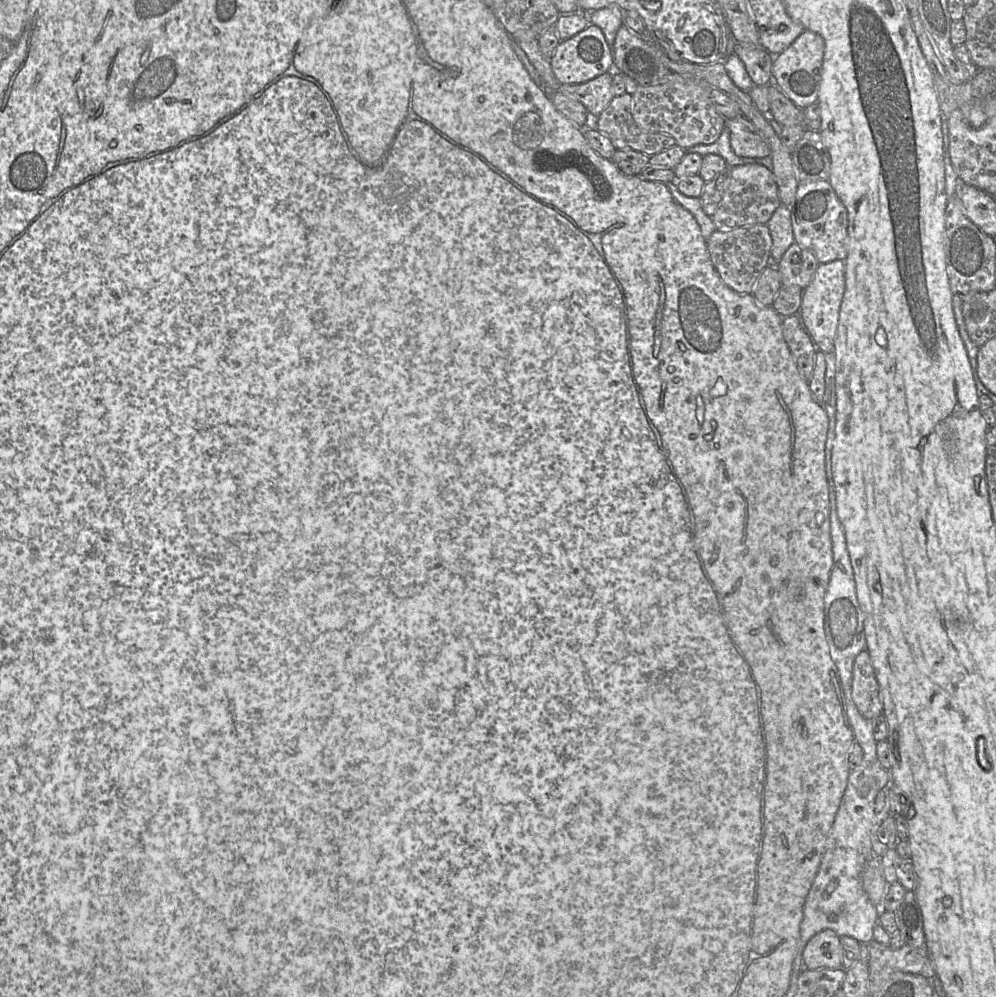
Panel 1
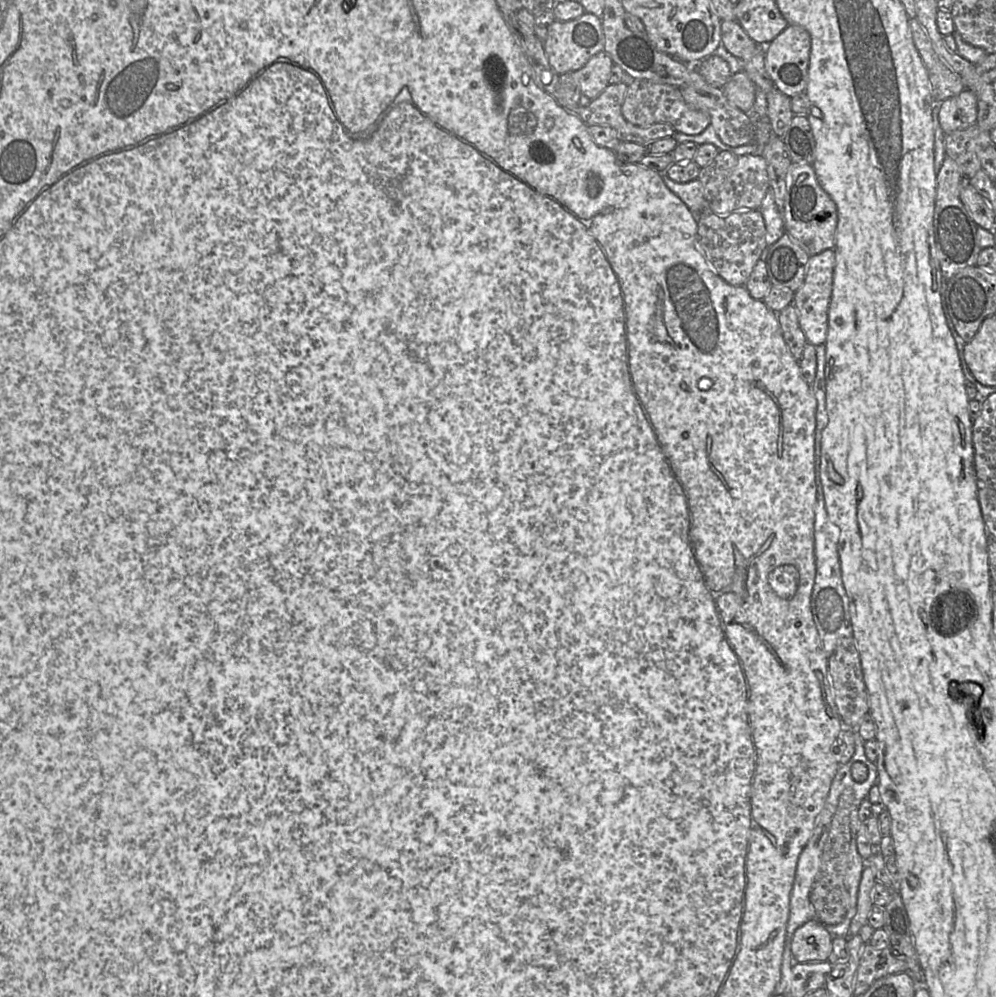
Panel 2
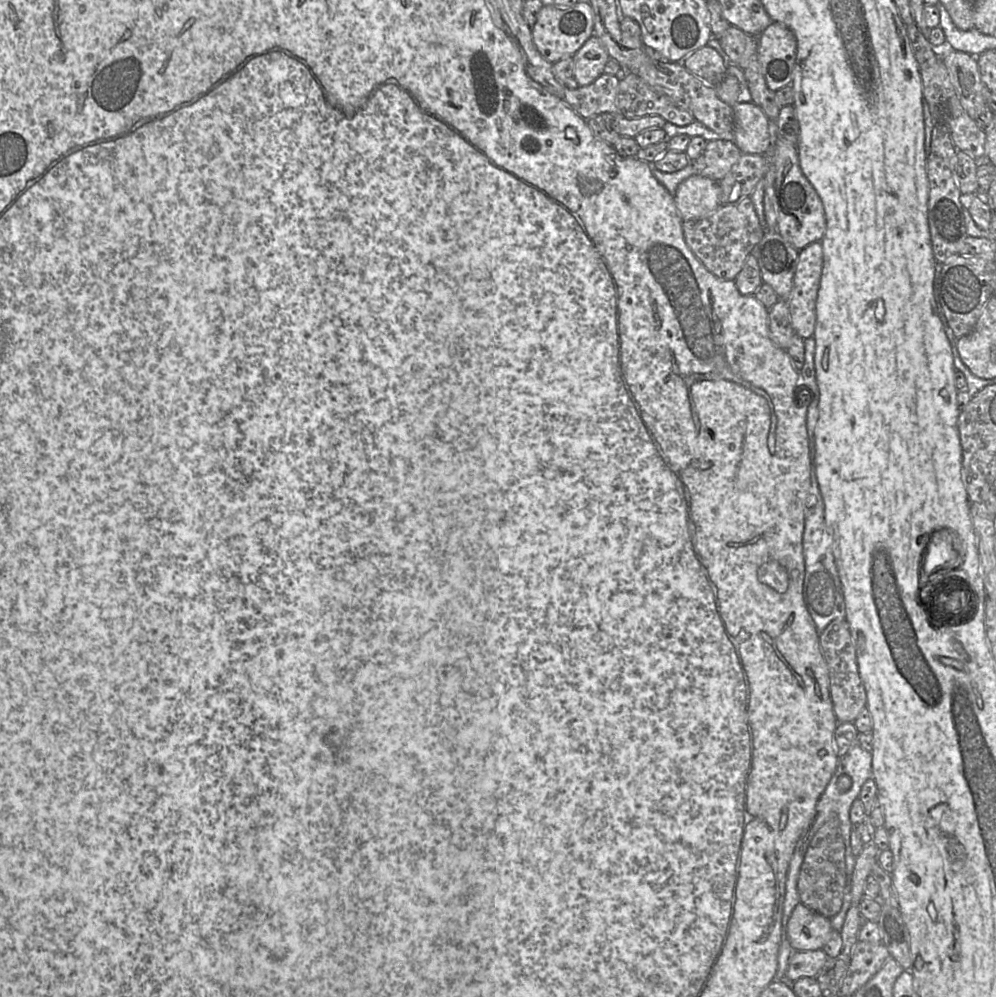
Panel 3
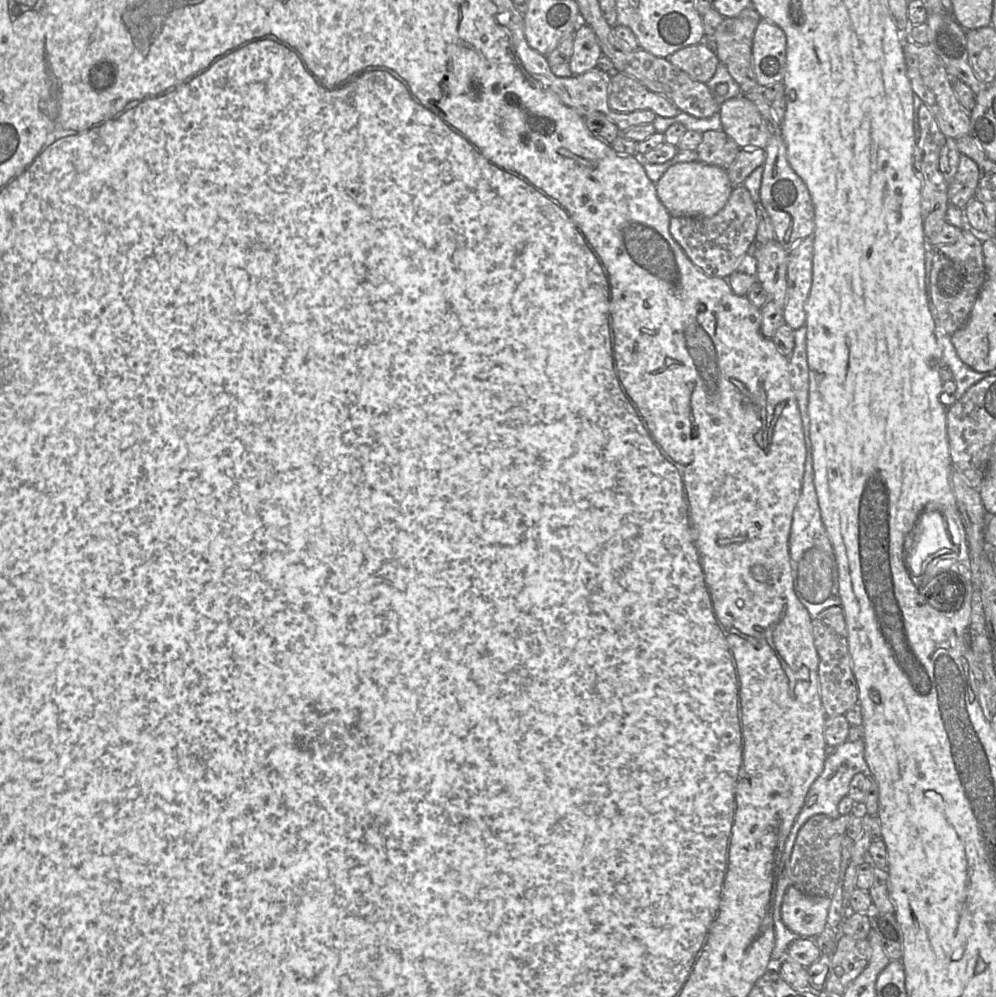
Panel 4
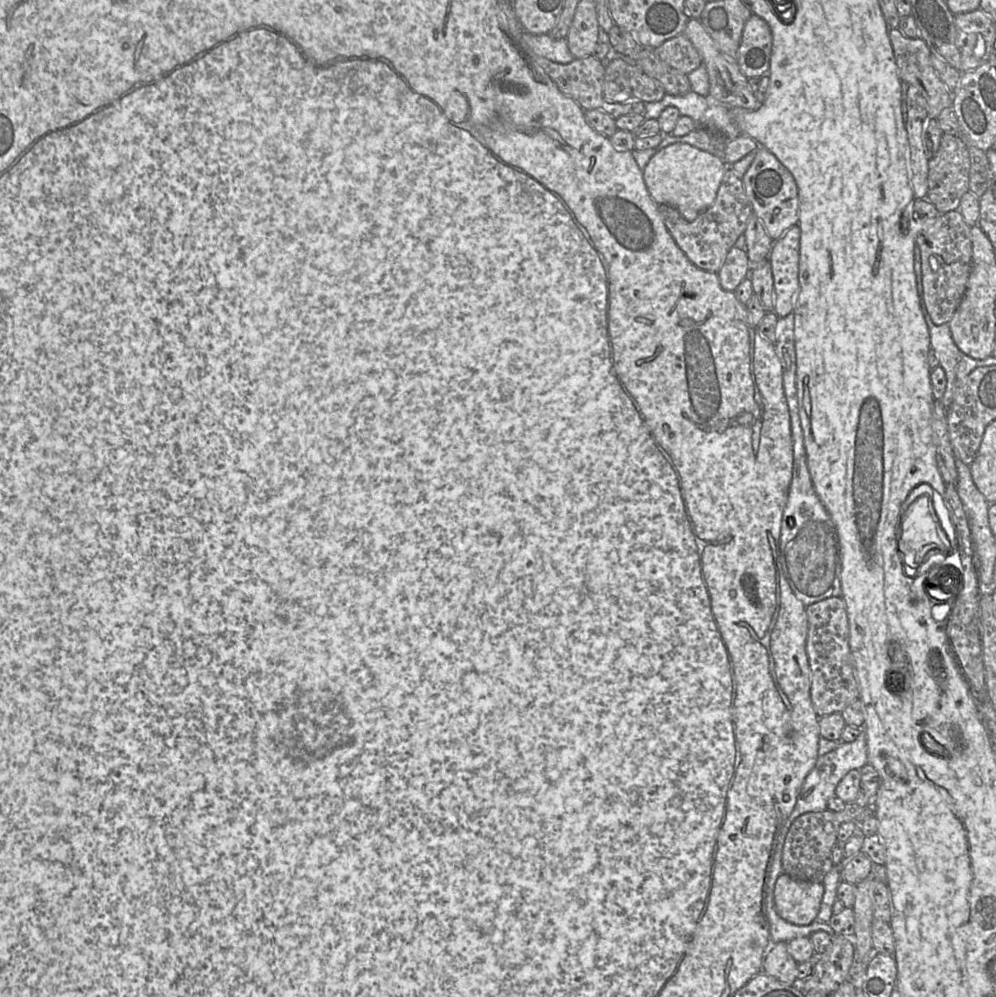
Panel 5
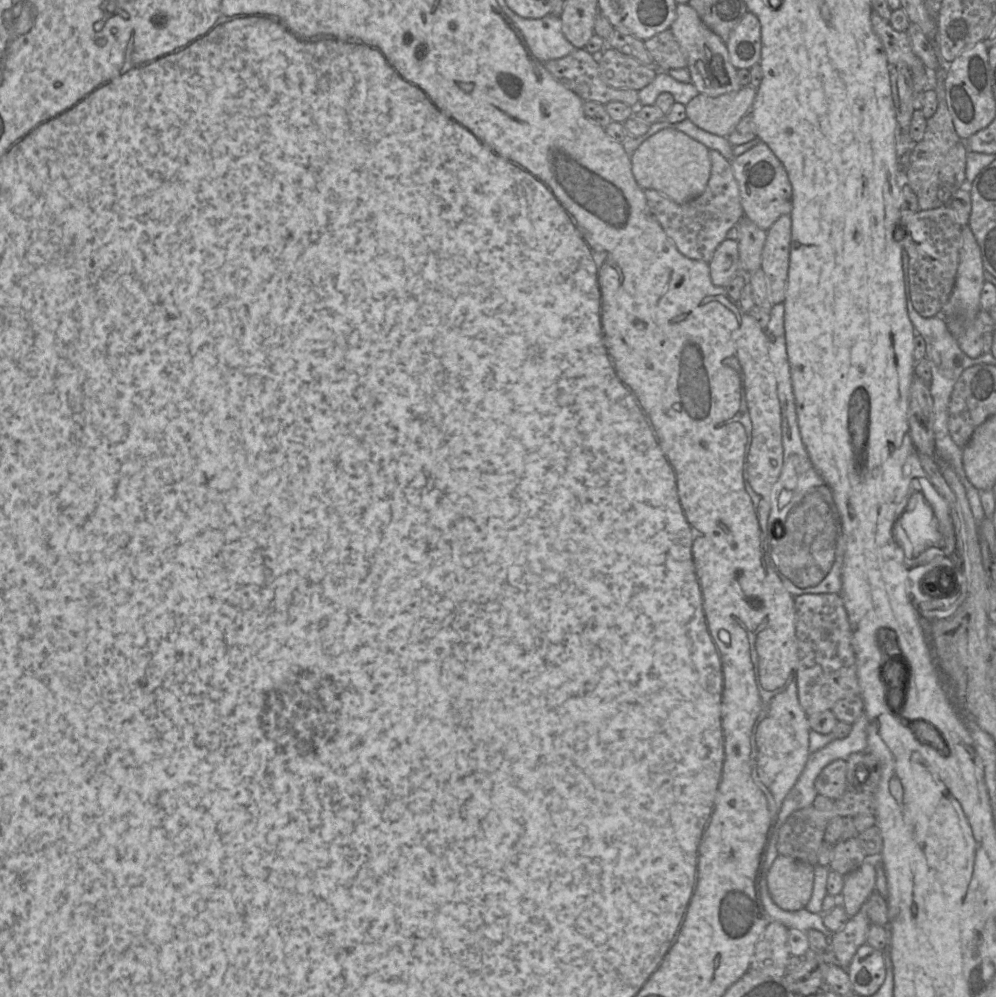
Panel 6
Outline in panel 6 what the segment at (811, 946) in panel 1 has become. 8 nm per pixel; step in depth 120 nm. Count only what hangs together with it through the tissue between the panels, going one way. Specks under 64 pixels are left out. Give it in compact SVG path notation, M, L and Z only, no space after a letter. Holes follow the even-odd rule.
M778 855L766 874L773 902L782 910L805 909L812 896L814 867L788 856Z

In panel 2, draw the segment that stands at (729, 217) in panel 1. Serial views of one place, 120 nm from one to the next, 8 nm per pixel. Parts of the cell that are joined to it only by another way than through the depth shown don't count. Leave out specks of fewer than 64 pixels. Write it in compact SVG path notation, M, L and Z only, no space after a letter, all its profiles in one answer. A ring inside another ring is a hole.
M742 155L716 197L709 203L709 212L726 216L738 210L759 210L769 188L764 156Z

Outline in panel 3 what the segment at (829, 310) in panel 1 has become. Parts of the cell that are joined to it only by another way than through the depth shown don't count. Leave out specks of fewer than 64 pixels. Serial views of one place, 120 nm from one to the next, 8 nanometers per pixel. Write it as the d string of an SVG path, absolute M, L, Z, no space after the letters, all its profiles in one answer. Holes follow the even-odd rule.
M814 242L799 251L792 291L787 299L791 324L795 334L806 339L813 337L816 325L816 300L823 268L823 248L821 242Z

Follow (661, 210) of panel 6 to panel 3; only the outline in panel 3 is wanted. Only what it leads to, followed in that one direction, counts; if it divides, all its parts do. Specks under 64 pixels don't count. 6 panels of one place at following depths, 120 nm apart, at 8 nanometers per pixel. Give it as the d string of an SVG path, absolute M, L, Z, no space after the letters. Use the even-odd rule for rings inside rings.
M751 198L734 204L720 205L712 214L699 220L683 221L687 246L708 271L723 280L735 280L747 257L765 235Z

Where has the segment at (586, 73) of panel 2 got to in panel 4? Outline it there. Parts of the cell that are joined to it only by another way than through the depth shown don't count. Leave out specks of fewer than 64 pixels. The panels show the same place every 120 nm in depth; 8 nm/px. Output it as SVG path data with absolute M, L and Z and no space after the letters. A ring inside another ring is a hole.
M582 23L574 33L570 68L573 75L581 75L595 67L602 55L601 47L593 29Z

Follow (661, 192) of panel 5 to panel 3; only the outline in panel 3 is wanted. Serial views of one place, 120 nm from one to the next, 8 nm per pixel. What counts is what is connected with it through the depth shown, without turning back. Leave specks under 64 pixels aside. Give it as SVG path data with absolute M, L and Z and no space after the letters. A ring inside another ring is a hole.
M690 176L674 193L675 206L682 221L699 220L720 207L720 182L703 176Z

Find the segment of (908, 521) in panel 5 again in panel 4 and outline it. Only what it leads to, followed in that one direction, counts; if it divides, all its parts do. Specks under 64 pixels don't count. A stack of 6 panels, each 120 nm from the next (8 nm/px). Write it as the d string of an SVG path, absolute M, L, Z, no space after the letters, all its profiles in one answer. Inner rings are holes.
M930 510L922 513L917 541L908 552L908 566L914 575L922 574L933 558L953 552L952 531L941 512Z

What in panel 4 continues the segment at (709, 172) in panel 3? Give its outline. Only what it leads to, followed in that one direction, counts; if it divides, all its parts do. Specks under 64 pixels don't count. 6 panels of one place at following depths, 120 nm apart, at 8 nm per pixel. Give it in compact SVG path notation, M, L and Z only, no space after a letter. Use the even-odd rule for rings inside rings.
M710 130L702 133L701 143L694 152L678 152L670 160L670 166L676 163L699 161L728 169L739 150L740 147L723 130Z

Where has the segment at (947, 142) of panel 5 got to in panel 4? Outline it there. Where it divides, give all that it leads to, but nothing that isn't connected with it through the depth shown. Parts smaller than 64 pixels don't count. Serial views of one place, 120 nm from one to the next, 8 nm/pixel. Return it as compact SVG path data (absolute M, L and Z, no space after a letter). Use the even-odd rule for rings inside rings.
M961 154L957 171L948 185L950 205L964 208L968 201L975 197L979 180L977 163L965 154Z

